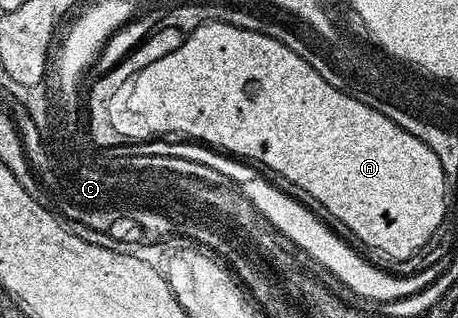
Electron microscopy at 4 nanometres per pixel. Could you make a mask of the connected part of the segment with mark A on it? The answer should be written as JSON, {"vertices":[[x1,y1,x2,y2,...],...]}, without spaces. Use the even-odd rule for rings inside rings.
{"vertices":[[207,22,201,27,195,28,183,39,180,49,172,49,160,61,152,61,152,65,142,67,138,74,130,80,128,90,124,95,124,111,131,115,130,123,138,131,143,131,146,137,185,137,190,141,201,141,215,149,221,149,235,157,241,157,255,164,263,163,270,171,275,171,282,179,295,183,306,195,311,195,320,206,326,207,326,211,334,219,339,219,356,238,370,247,375,247,383,256,389,251,410,251,410,243,418,243,418,235,427,235,428,229,433,229,434,211,440,211,442,207,442,171,436,169,434,153,428,149,428,145,422,147,410,147,412,133,396,121,392,121,384,113,364,105,356,97,328,85,304,57,292,53,288,45,268,37,262,31,249,31,244,27,224,22]]}

